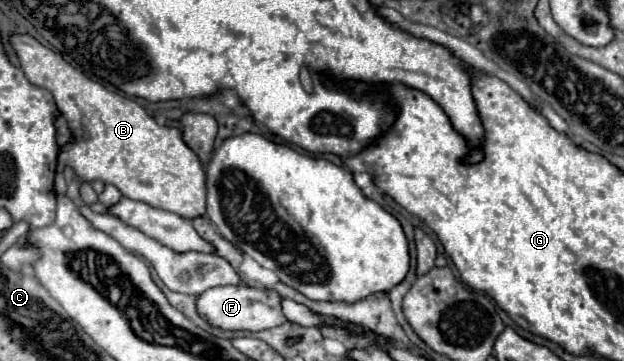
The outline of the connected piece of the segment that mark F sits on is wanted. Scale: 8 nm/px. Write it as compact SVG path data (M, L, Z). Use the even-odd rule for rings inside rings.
M239 283L235 287L219 287L219 289L207 289L197 299L197 309L207 321L215 327L229 329L229 331L261 331L271 329L277 325L287 323L283 311L281 311L281 295L271 289L255 289L245 283Z

